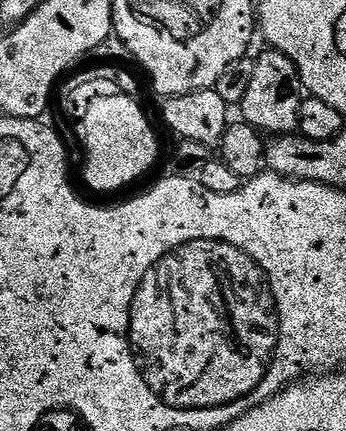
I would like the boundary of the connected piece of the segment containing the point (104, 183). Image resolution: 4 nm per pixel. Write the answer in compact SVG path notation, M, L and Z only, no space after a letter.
M95 81L88 85L79 84L76 93L70 99L73 122L80 126L76 129L76 137L84 148L84 181L96 193L116 193L127 185L135 183L139 177L144 177L156 165L160 157L160 141L144 114L144 109L139 100L128 100L119 95L115 85L106 81Z

